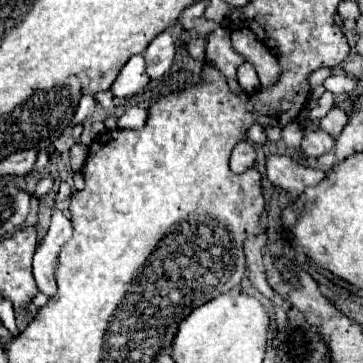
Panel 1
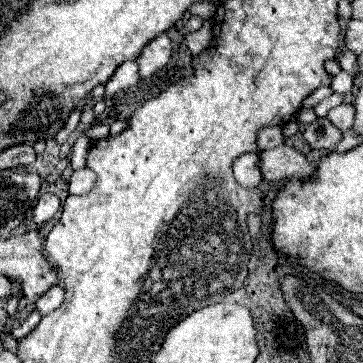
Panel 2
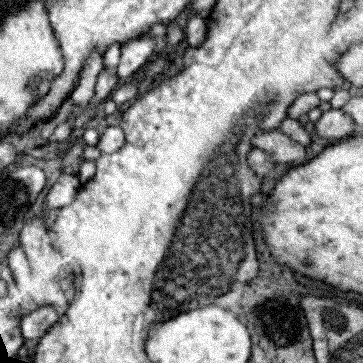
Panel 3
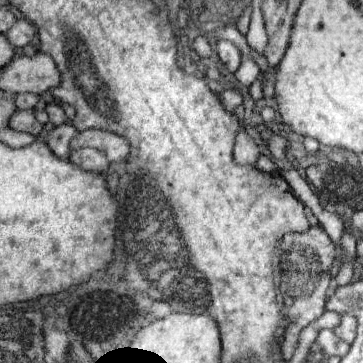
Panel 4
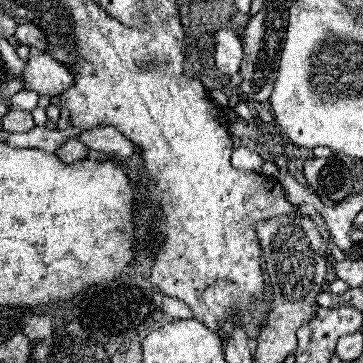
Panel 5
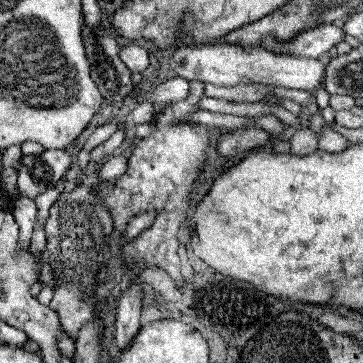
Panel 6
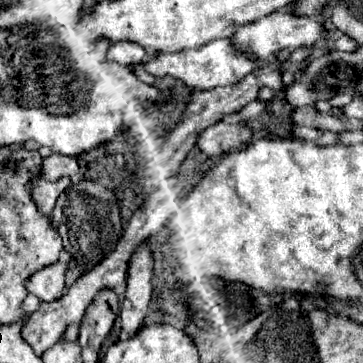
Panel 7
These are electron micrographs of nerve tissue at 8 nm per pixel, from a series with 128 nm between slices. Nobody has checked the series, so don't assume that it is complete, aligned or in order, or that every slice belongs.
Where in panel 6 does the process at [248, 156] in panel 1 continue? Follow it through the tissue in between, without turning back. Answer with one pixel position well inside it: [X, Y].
[305, 142]

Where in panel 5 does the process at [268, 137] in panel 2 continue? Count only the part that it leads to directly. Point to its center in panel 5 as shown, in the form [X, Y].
[41, 138]

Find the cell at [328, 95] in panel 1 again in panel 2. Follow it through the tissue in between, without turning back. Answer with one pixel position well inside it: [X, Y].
[321, 110]

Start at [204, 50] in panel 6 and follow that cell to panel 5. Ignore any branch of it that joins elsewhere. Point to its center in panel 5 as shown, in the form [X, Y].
[46, 76]

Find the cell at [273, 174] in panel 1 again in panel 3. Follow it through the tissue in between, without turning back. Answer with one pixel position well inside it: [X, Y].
[289, 153]

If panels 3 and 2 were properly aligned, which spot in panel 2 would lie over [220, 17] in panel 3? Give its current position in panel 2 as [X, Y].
[224, 13]

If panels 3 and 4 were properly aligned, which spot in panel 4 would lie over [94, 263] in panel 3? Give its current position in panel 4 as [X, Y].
[271, 268]

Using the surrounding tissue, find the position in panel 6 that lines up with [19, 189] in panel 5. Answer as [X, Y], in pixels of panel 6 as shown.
[343, 189]

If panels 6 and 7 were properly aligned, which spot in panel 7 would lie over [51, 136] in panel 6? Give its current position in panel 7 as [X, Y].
[54, 142]

